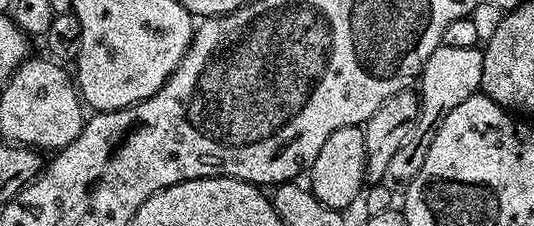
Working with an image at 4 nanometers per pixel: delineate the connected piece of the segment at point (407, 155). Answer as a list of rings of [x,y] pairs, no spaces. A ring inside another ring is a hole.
[[[441,43],[440,47],[434,50],[434,54],[430,54],[430,58],[426,58],[424,68],[418,77],[420,117],[406,146],[401,146],[394,153],[394,159],[391,160],[388,171],[391,179],[407,182],[416,177],[418,170],[422,170],[422,162],[426,162],[430,142],[434,142],[434,134],[438,134],[438,126],[442,126],[442,122],[446,122],[446,114],[450,114],[450,110],[454,110],[454,106],[466,102],[466,98],[480,92],[483,57],[483,51],[479,47],[446,46]]]

